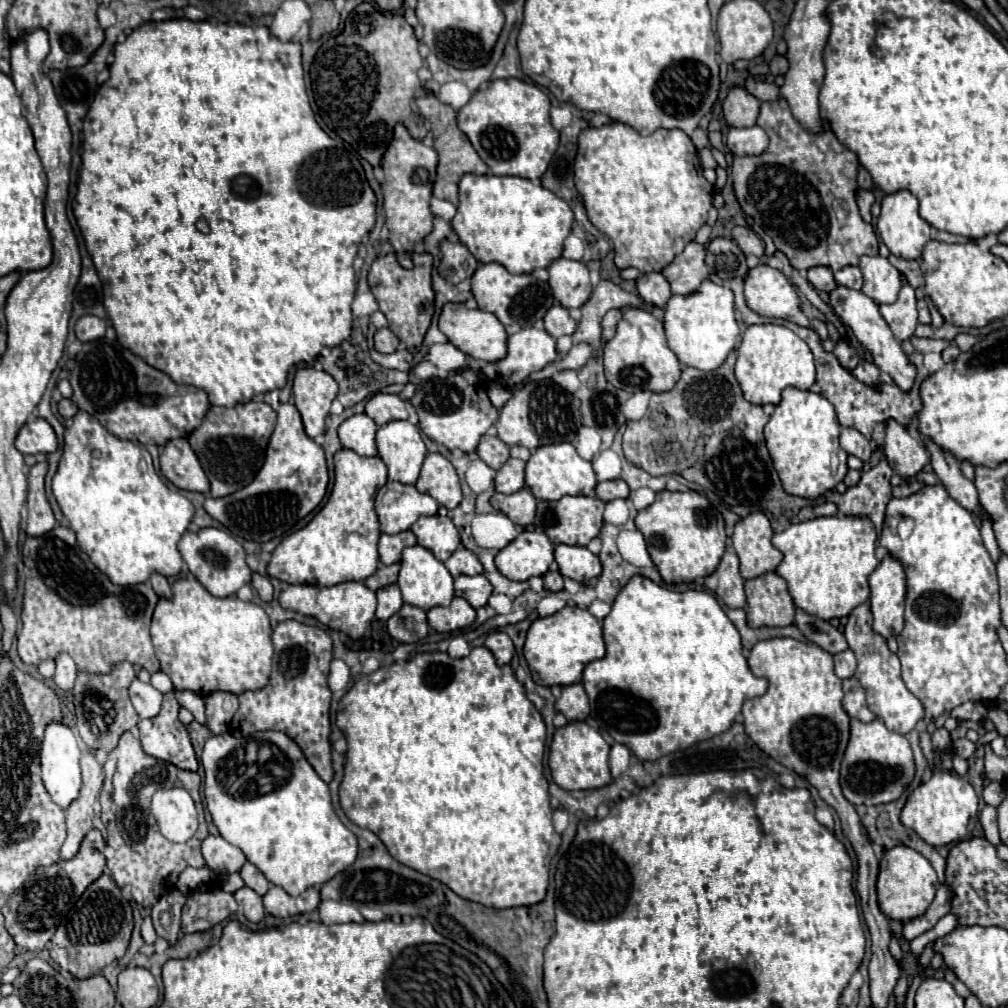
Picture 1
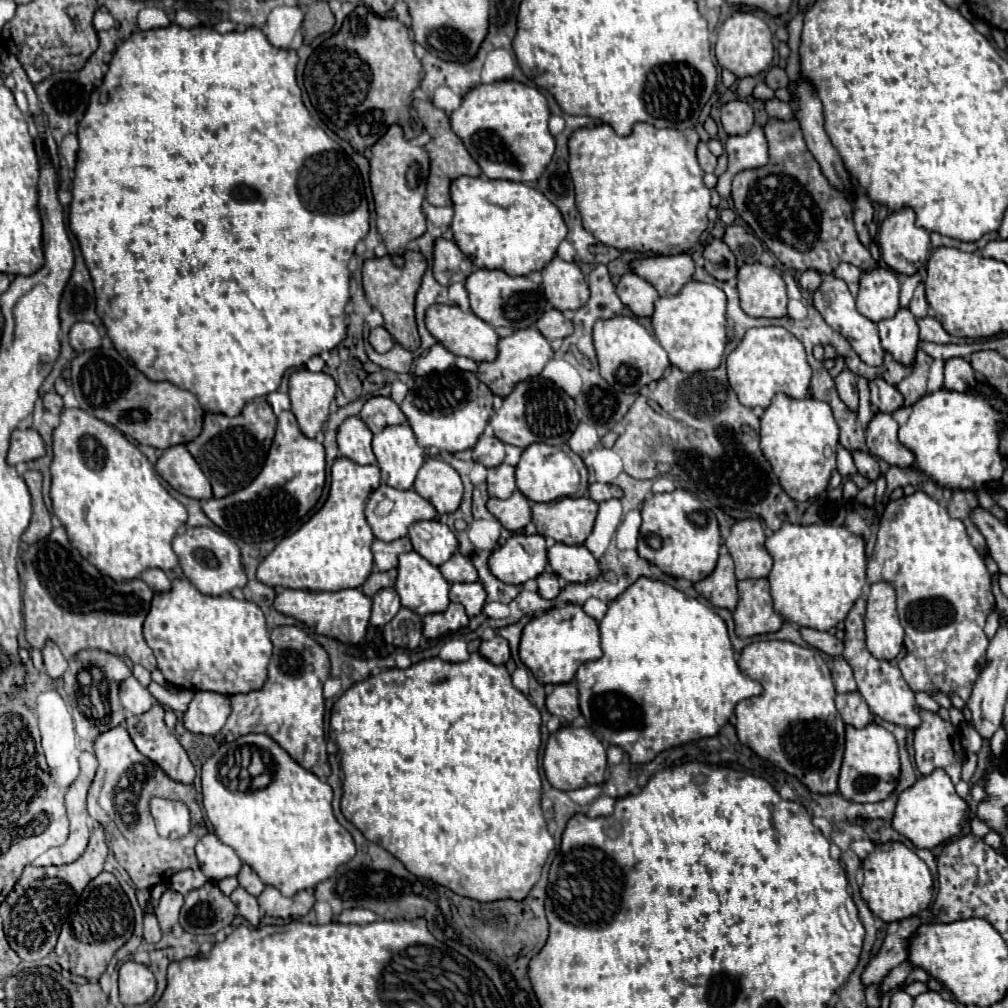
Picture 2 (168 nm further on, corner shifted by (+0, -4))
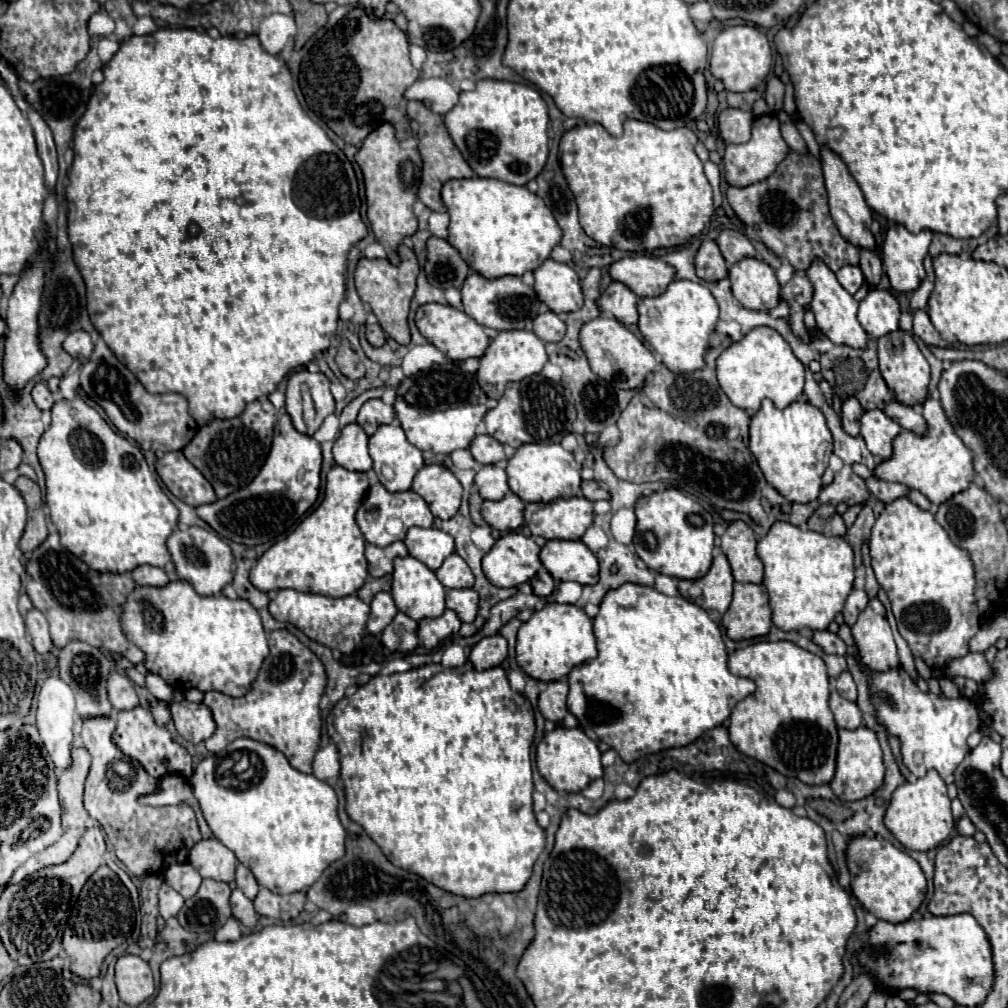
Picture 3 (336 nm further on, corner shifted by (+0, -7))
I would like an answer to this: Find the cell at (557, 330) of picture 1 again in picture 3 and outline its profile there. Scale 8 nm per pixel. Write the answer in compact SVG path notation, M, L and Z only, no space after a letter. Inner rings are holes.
M550 310L538 314L534 320L534 334L544 342L560 342L564 338L564 332L566 332L566 324L560 320L558 314Z

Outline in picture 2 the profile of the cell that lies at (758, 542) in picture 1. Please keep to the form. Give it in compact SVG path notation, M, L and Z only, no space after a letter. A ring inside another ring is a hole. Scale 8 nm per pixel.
M742 519L732 525L724 545L736 563L738 579L768 577L772 557L764 547L764 539L764 529L758 519Z

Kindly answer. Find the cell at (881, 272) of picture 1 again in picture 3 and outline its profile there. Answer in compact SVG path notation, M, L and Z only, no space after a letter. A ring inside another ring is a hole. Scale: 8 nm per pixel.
M872 288L864 300L860 300L858 320L862 328L872 336L884 336L898 330L900 304L890 290Z

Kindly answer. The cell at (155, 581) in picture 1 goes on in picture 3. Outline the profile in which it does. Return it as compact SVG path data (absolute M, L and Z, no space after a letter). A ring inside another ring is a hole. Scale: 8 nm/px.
M140 566L132 572L132 578L136 580L138 586L166 586L170 580L166 576L166 572L162 568L154 568L154 566Z

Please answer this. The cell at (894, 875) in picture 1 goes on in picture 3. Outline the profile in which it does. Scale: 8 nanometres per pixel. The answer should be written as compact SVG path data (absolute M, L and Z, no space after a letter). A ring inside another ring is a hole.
M880 836L852 838L846 848L846 866L850 872L852 892L878 920L906 922L926 898L926 876L920 864Z

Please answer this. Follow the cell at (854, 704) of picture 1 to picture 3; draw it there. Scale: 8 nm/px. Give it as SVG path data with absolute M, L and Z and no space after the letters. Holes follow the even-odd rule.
M830 694L830 710L834 712L838 728L856 730L858 726L862 726L862 712L856 702L850 702L840 694Z

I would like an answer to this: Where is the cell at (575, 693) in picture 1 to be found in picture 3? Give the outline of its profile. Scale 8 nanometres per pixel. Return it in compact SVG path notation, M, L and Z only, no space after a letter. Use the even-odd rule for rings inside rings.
M566 680L548 682L548 688L544 692L540 692L540 698L538 698L538 708L540 708L542 716L546 720L556 722L556 724L562 722L564 716L568 714L566 696L568 696L568 682Z

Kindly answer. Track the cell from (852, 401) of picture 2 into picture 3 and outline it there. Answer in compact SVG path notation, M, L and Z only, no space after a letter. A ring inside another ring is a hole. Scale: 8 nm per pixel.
M848 396L842 402L842 428L850 436L860 434L860 418L862 418L862 414L864 414L864 408L860 406L860 402L854 396Z

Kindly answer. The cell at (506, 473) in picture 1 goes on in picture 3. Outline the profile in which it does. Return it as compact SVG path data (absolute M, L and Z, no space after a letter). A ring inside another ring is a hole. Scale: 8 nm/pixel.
M496 464L484 466L476 474L476 486L484 500L502 500L504 494L510 490L506 482L506 472Z

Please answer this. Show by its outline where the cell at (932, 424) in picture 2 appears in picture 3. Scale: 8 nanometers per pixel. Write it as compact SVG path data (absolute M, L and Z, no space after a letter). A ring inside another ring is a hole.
M926 398L922 414L928 424L926 434L914 434L910 430L902 430L894 440L892 460L884 460L880 466L876 466L874 476L880 476L880 480L900 482L908 488L920 490L930 502L942 504L954 494L964 492L974 482L976 478L974 464L972 464L974 452L956 434L952 422L944 414L942 404L938 400Z

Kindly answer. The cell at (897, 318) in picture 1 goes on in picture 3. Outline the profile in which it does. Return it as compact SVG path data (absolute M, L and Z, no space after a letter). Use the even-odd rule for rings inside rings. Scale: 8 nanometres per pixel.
M896 330L886 336L878 338L878 360L880 360L880 372L886 380L886 384L892 388L894 398L912 406L918 402L924 402L928 396L928 382L930 382L930 366L926 358L922 356L914 336L906 330Z

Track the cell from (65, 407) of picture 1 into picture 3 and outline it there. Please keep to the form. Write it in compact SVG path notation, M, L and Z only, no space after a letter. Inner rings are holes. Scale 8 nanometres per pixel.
M36 384L32 390L32 398L40 410L50 410L54 406L54 398L46 384Z

